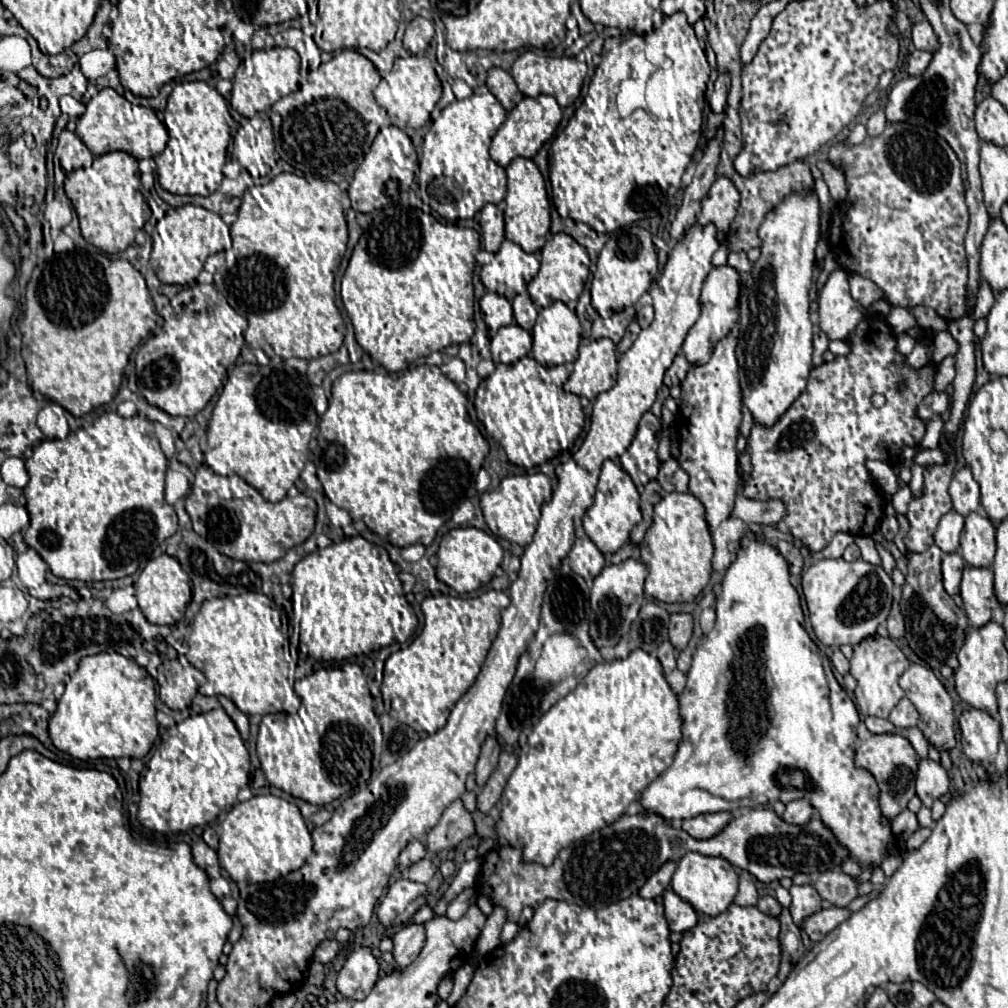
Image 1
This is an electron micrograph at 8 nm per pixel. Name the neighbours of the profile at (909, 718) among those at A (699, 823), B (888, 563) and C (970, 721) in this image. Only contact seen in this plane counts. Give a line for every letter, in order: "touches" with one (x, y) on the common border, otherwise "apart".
A: apart
B: apart
C: apart

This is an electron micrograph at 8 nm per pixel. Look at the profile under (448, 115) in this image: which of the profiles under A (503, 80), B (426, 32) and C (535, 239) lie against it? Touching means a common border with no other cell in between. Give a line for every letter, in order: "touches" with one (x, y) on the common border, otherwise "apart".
A: touches (499, 101)
B: apart
C: touches (506, 184)

